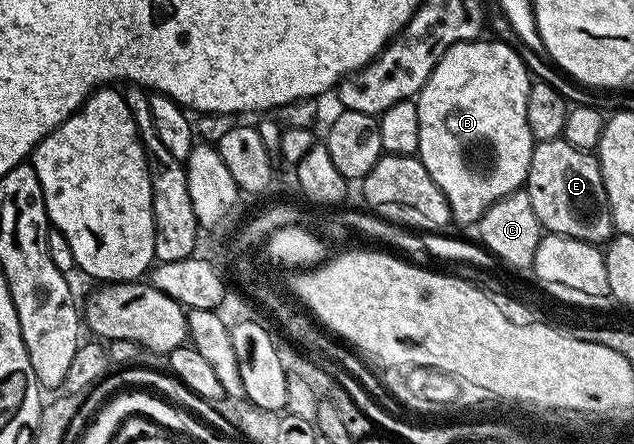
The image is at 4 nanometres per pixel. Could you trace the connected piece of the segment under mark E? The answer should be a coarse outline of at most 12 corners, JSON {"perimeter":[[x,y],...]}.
{"perimeter":[[536,142],[525,189],[544,232],[616,234],[599,160]]}

